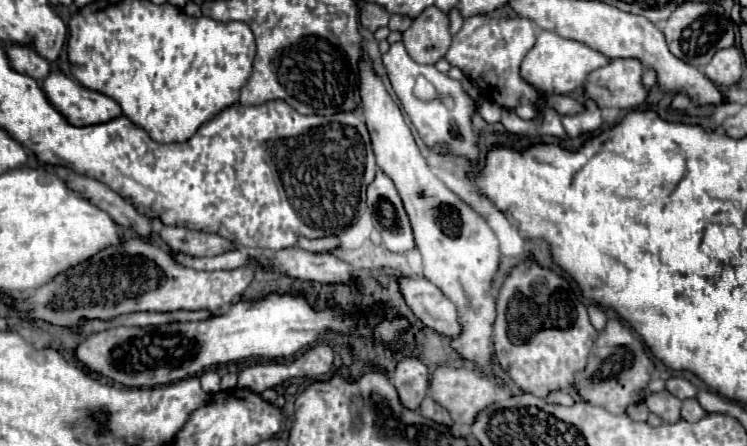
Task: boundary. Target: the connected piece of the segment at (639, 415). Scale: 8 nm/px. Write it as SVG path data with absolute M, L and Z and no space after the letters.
M638 402L638 404L632 404L632 406L628 406L626 414L628 414L632 420L646 420L650 412L646 410L646 404L644 404L644 402Z

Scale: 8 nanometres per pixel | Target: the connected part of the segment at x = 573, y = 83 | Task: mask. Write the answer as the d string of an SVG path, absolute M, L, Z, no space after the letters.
M544 30L536 38L536 44L532 46L530 54L526 54L526 58L522 60L520 74L522 74L522 78L526 78L526 82L530 82L530 86L538 86L538 90L542 90L542 96L570 94L584 86L584 80L592 70L596 70L608 62L610 60L604 54L588 48L586 44L568 40L568 38L558 36L556 32Z

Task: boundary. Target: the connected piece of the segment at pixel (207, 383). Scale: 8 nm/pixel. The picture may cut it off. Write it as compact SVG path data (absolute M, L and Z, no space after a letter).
M212 370L204 372L202 376L200 376L200 384L202 384L202 390L204 390L204 392L220 391L220 380L221 377L217 372L212 372Z

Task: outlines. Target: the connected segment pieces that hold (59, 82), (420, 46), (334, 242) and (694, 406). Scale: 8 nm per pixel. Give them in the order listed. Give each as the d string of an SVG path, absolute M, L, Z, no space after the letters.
M52 72L44 80L42 88L56 110L60 110L74 126L108 122L116 116L122 116L122 108L116 100L96 90L84 88L74 78L68 78L62 72Z
M428 6L402 34L402 42L418 64L436 64L452 42L448 16L440 8Z
M328 236L328 238L318 238L318 240L308 240L308 238L300 238L298 240L298 246L308 250L308 252L314 252L314 254L320 254L320 252L334 252L340 242L336 236Z
M684 400L682 402L682 418L686 420L686 422L698 422L700 418L704 418L706 416L706 412L704 412L704 408L698 404L698 400Z

